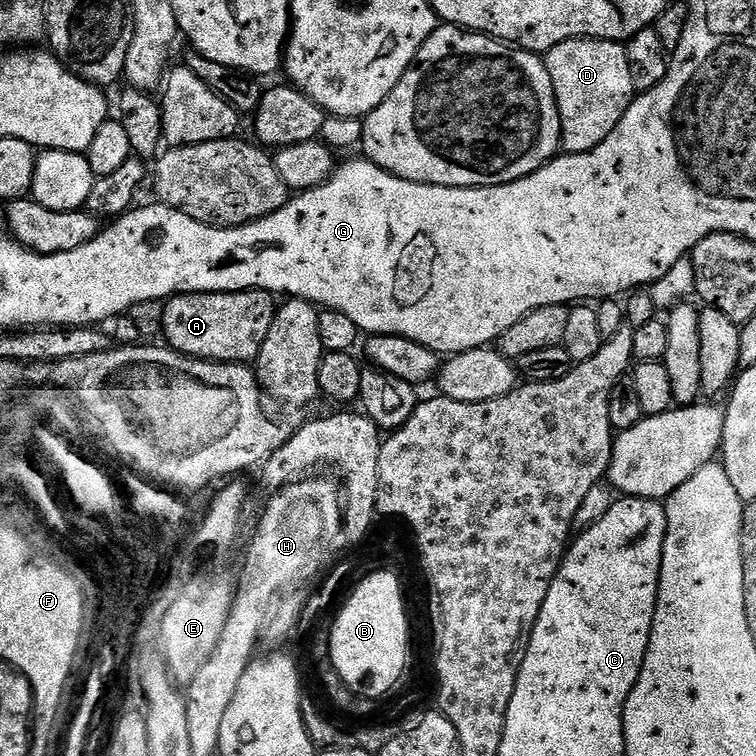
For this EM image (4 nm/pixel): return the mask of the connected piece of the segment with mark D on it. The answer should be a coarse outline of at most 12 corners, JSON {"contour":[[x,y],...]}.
{"contour":[[567,40],[543,57],[565,153],[589,152],[637,95],[628,50]]}

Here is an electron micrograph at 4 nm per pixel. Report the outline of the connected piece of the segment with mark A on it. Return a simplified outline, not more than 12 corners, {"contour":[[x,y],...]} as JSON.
{"contour":[[194,292],[164,305],[167,347],[251,365],[273,293]]}

